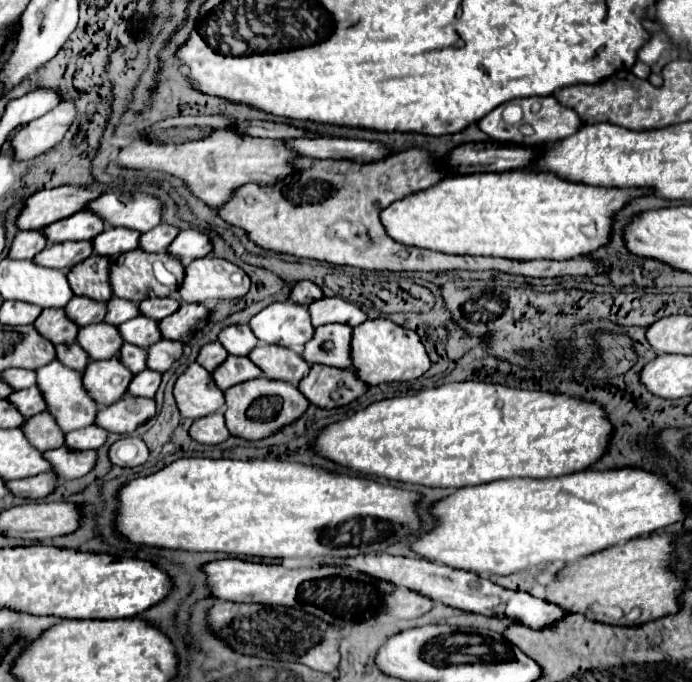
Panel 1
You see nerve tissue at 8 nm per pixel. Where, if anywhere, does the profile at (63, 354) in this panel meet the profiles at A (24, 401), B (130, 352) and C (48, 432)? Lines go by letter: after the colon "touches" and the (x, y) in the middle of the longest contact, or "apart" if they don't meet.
A: apart
B: apart
C: apart

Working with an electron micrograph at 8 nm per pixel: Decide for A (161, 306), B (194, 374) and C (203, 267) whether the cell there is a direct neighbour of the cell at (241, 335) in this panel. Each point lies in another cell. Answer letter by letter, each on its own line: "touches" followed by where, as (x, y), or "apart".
A: apart
B: apart
C: apart

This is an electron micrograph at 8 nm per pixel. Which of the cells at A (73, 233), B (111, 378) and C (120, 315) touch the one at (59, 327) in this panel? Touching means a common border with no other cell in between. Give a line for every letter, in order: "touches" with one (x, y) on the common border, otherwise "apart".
A: apart
B: apart
C: apart

